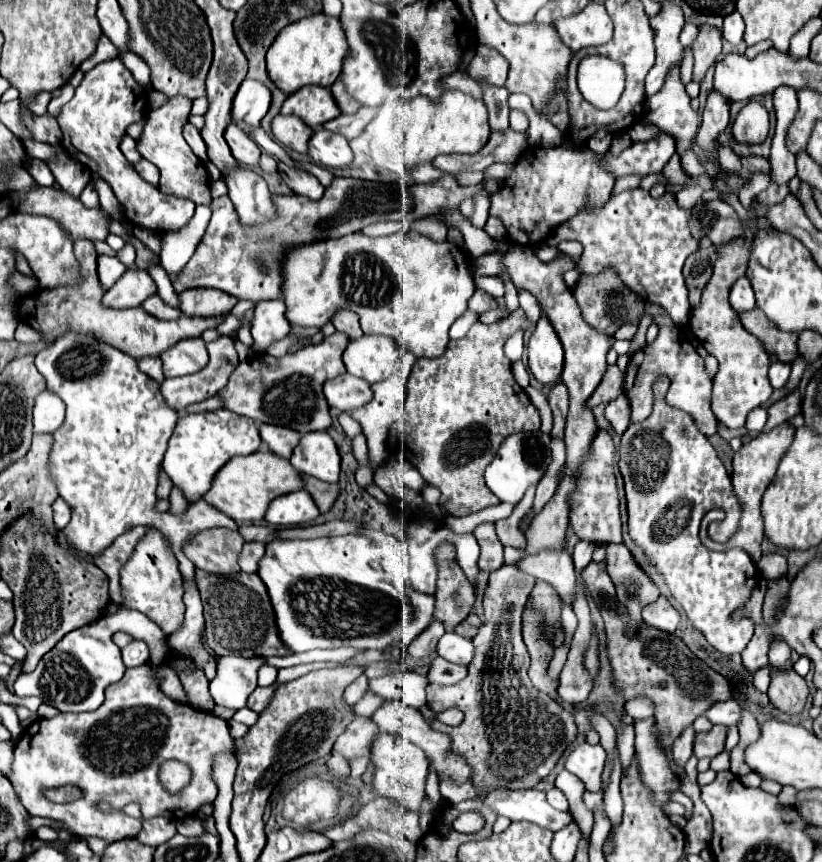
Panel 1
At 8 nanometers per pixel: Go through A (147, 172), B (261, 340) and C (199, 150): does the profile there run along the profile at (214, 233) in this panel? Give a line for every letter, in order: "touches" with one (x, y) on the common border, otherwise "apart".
A: apart
B: touches (269, 299)
C: apart

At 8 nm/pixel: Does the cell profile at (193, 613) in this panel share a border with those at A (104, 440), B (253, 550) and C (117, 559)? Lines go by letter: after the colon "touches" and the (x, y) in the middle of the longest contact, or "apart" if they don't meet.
A: touches (188, 581)
B: apart
C: apart

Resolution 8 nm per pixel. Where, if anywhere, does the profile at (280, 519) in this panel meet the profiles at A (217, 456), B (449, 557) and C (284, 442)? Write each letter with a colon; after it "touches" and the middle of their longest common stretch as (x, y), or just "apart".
A: apart
B: apart
C: apart

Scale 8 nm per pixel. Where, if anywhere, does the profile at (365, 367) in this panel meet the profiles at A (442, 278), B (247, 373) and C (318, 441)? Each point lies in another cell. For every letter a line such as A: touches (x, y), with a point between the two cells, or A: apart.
A: touches (389, 338)
B: touches (342, 357)
C: apart

